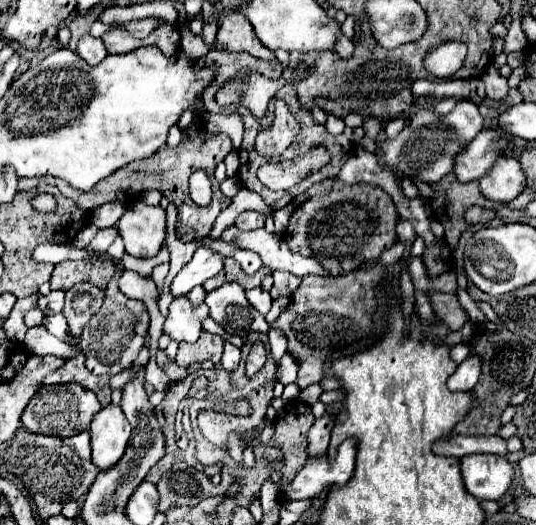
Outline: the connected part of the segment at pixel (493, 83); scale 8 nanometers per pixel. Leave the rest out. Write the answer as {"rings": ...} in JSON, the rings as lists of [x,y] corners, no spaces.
{"rings":[[[488,67],[488,69],[480,75],[480,79],[482,79],[484,85],[486,85],[486,97],[488,97],[488,99],[492,99],[492,101],[502,101],[502,99],[506,97],[506,93],[508,93],[508,83],[506,83],[506,79],[498,73],[496,67]]]}

